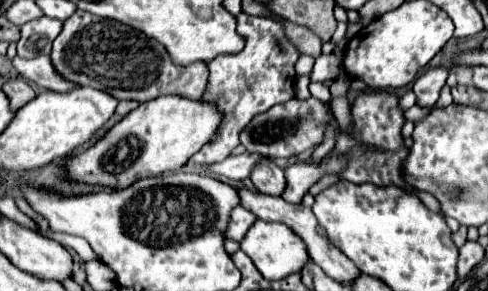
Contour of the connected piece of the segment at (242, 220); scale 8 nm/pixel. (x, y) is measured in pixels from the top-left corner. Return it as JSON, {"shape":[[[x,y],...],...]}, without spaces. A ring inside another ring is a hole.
{"shape":[[[238,205],[232,211],[232,219],[230,219],[230,227],[226,231],[226,239],[234,239],[234,241],[242,241],[242,237],[246,237],[244,233],[254,225],[256,217],[254,213],[250,213],[246,207]]]}

